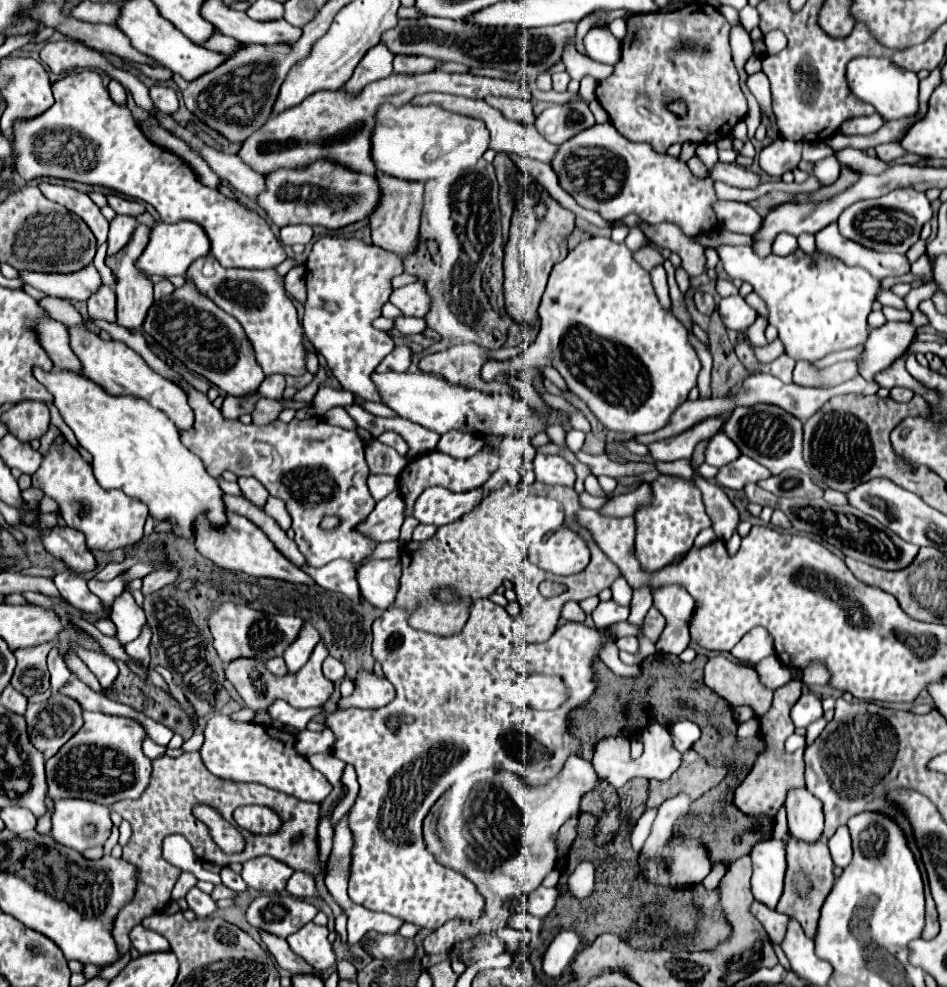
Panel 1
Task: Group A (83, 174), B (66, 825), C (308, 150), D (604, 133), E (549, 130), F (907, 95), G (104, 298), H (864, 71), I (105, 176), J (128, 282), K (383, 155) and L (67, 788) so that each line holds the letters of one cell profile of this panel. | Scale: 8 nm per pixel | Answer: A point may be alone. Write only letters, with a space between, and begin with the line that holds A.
A I
B
C
D
E
F H
G
J
K
L

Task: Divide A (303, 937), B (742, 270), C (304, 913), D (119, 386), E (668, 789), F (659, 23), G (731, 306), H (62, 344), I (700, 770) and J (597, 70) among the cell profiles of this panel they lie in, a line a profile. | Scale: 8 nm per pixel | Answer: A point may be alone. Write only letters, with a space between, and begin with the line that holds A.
A
B
C
D
E I
F
G
H
J

